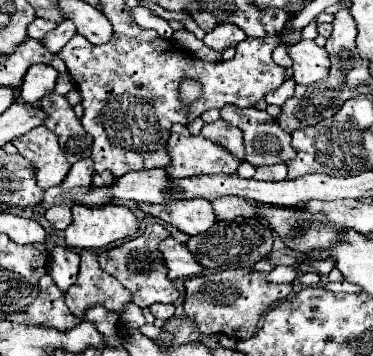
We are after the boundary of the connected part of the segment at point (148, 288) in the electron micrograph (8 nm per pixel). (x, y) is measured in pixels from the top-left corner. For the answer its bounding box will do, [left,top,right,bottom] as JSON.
[99,224,179,308]

